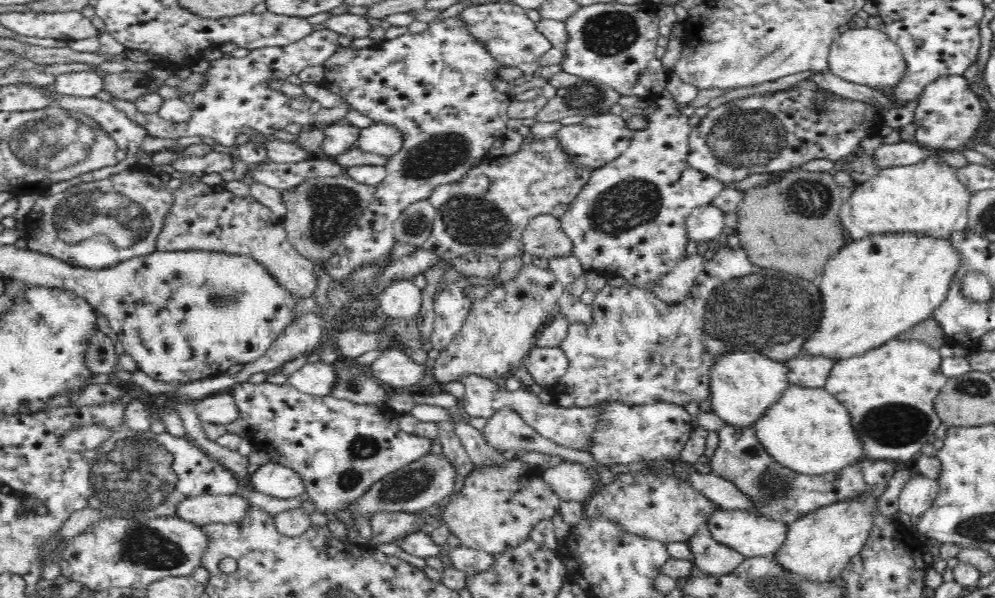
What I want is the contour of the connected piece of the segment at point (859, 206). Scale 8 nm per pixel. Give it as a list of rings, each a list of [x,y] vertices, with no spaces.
[[[933,151],[920,162],[880,169],[870,180],[860,183],[854,194],[844,199],[837,213],[838,219],[854,241],[870,234],[903,232],[902,230],[950,238],[953,232],[960,232],[967,226],[967,207],[971,198],[971,193],[958,179],[958,175],[958,168],[948,164],[940,152]]]

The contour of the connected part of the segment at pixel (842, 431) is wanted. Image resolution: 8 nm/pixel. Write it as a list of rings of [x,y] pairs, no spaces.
[[[789,382],[751,425],[768,455],[779,465],[799,473],[824,474],[864,459],[846,408],[822,386]]]

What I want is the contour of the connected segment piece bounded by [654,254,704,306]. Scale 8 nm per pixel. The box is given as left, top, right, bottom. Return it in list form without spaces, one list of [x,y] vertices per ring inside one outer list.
[[[698,254],[679,260],[678,264],[665,274],[656,286],[654,290],[656,296],[669,306],[678,306],[683,303],[686,297],[690,296],[699,272],[702,272],[703,261],[703,257]]]

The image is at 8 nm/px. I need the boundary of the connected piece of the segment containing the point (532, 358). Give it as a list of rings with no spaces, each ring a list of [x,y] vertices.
[[[534,347],[523,358],[522,364],[543,388],[558,388],[559,378],[566,372],[568,361],[560,347]]]

